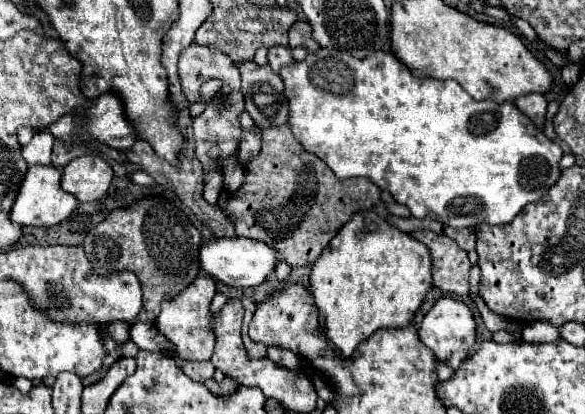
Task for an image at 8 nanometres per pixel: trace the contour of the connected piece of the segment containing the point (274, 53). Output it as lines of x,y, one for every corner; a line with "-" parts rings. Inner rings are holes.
275,45
269,49
269,65
275,73
281,71
281,67
291,67
295,65
295,59
291,55
291,47
283,47
283,45

